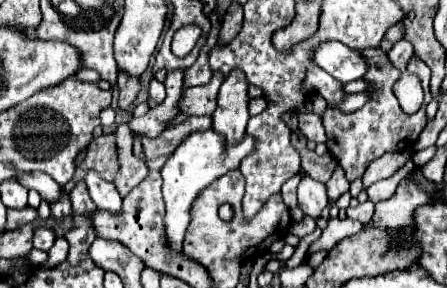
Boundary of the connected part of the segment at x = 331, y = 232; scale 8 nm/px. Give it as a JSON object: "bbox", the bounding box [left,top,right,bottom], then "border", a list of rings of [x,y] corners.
{"bbox":[306,218,362,258],"border":[[[350,218],[330,220],[328,226],[322,230],[322,236],[308,248],[306,258],[310,258],[318,250],[326,250],[326,252],[332,250],[332,246],[336,246],[336,242],[340,242],[342,238],[352,236],[352,234],[356,234],[360,230],[362,230],[362,222],[358,222],[358,220],[350,220]]]}

